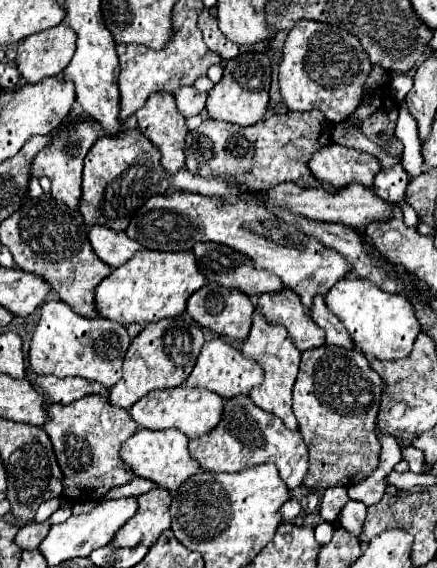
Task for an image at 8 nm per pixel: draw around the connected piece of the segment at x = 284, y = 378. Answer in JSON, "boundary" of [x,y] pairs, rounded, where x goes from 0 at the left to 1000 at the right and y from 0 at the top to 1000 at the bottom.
{"boundary":[[[595,544],[581,548],[581,569],[572,579],[568,597],[558,600],[554,621],[568,629],[581,629],[600,639],[604,646],[604,671],[590,681],[572,685],[572,702],[600,717],[604,724],[641,734],[659,755],[682,755],[682,741],[668,727],[668,681],[682,660],[682,643],[686,643],[686,618],[668,604],[668,593],[645,572],[622,572],[613,562],[595,551]]]}

